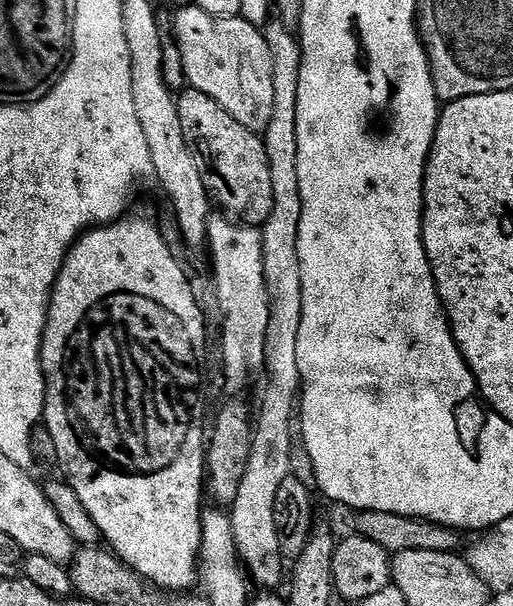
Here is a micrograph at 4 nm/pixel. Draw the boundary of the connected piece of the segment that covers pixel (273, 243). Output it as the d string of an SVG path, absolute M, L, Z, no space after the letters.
M274 18L265 25L268 54L272 54L272 122L268 122L262 136L264 146L268 150L268 167L272 170L272 214L268 214L266 223L261 225L262 253L264 254L264 282L268 286L268 330L266 331L266 362L264 372L270 377L266 380L266 389L262 392L262 409L256 412L256 427L254 430L254 445L248 458L248 470L244 470L244 482L240 482L240 494L236 494L236 502L229 505L232 534L236 538L238 558L242 561L249 579L259 584L262 590L278 590L283 587L284 572L282 564L284 557L280 550L280 538L276 538L276 494L280 491L280 482L292 474L290 468L290 419L295 419L296 405L300 400L302 379L300 366L296 366L296 337L300 334L300 314L304 310L304 290L300 282L300 214L302 199L300 198L300 170L298 169L298 135L296 134L296 93L300 91L300 58L302 45L299 37L292 31L289 23Z

